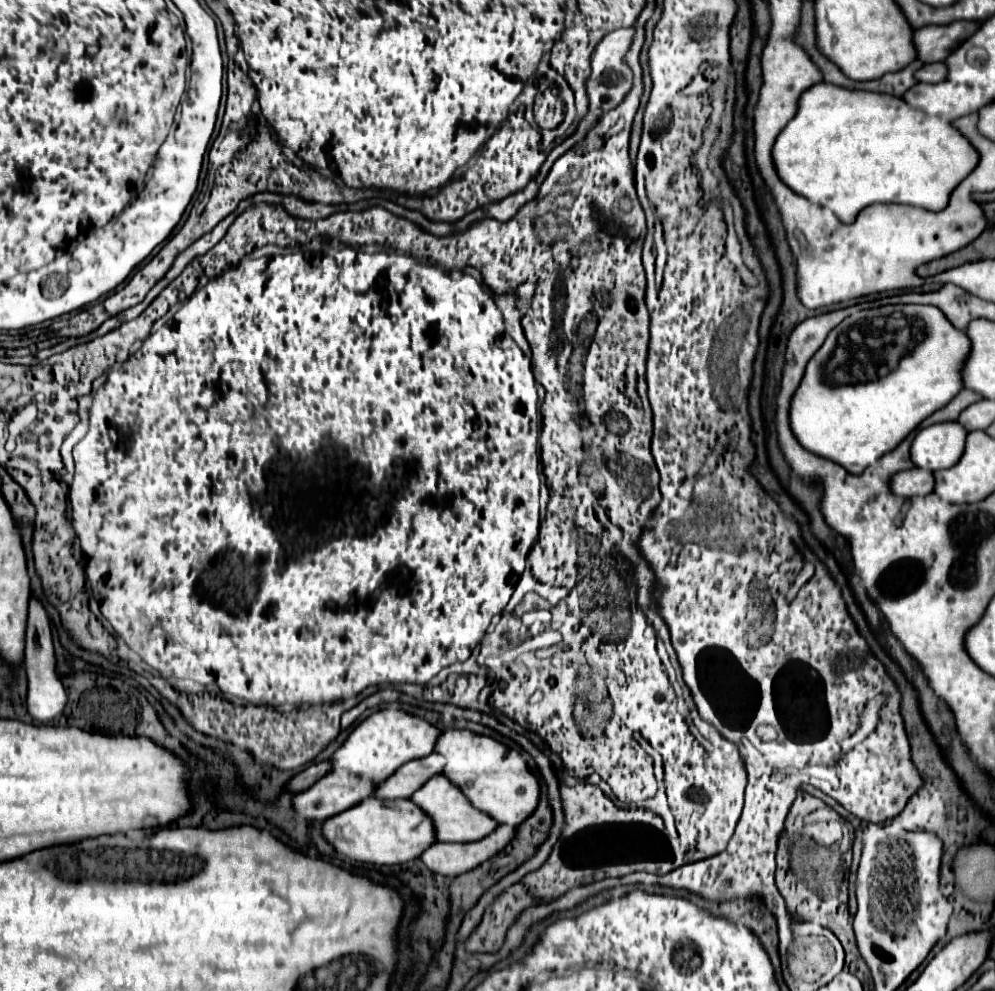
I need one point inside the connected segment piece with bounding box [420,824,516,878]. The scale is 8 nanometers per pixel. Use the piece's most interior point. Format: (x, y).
(452, 860)

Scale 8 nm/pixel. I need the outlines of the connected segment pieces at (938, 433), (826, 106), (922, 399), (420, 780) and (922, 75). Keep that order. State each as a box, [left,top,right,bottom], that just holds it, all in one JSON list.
[[910,422,966,472],[772,82,978,224],[790,304,970,474],[378,754,442,798],[916,62,946,84]]

